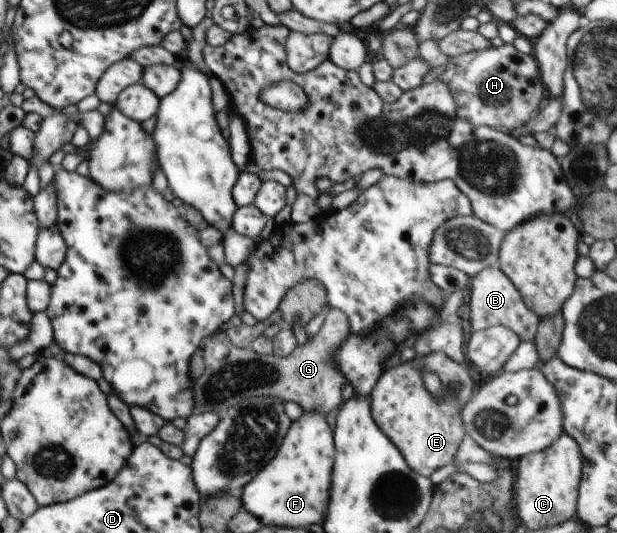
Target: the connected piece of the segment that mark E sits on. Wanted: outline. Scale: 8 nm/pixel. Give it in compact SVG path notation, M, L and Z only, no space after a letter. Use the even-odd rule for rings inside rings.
M434 352L384 369L369 395L371 414L406 463L416 473L429 478L436 469L455 461L465 434L461 411L471 399L472 391L474 383L468 367L456 363L445 353ZM423 370L435 373L440 378L442 387L439 399L425 388Z

